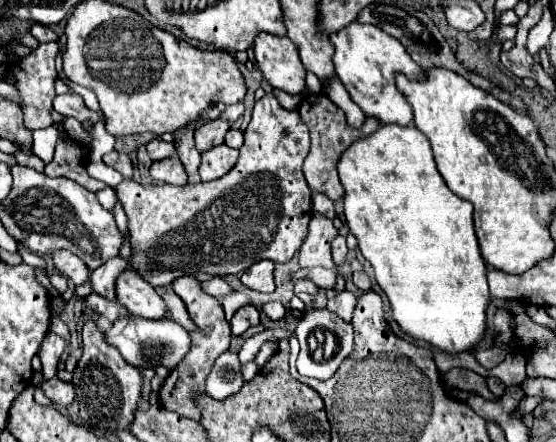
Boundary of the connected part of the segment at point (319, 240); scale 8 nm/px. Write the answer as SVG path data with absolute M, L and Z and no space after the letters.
M315 213L309 223L309 233L299 249L301 267L323 267L331 269L335 263L331 259L331 241L339 235L331 219Z

